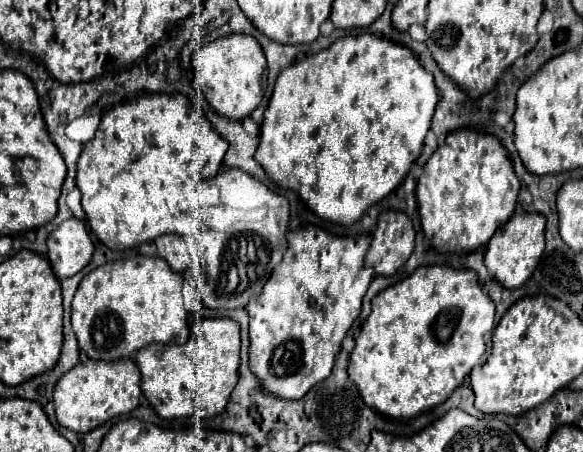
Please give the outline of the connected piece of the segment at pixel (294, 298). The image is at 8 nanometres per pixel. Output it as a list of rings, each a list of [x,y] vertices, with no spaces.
[[[301,227],[287,233],[287,251],[281,265],[271,273],[263,293],[247,305],[249,311],[249,369],[261,379],[263,387],[283,399],[301,399],[313,385],[331,375],[335,355],[341,349],[341,341],[351,323],[361,313],[361,301],[375,277],[373,269],[365,265],[365,253],[371,245],[371,235],[337,237],[319,227]]]

